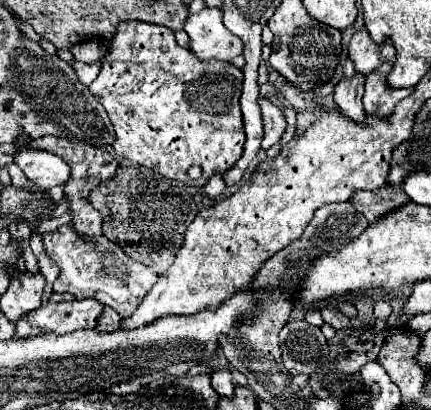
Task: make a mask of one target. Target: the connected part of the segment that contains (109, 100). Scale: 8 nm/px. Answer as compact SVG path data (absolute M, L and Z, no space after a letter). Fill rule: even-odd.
M121 22L117 34L111 40L111 52L103 58L101 74L89 86L99 104L107 110L111 124L115 126L117 140L113 150L119 158L129 158L139 166L159 172L167 180L179 180L189 186L205 186L213 174L223 174L229 170L243 154L245 132L241 130L241 86L243 72L231 62L221 60L199 60L187 48L175 42L169 28L149 22ZM191 166L201 166L203 176L193 180L187 170Z

